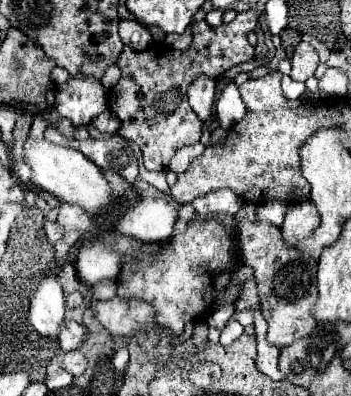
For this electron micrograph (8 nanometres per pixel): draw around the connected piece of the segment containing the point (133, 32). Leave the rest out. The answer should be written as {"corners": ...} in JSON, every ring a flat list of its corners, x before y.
{"corners":[[120,20,118,28,120,28,122,42,126,46,130,46,132,50,144,50,152,42,152,34,142,24,138,24,136,20]]}

